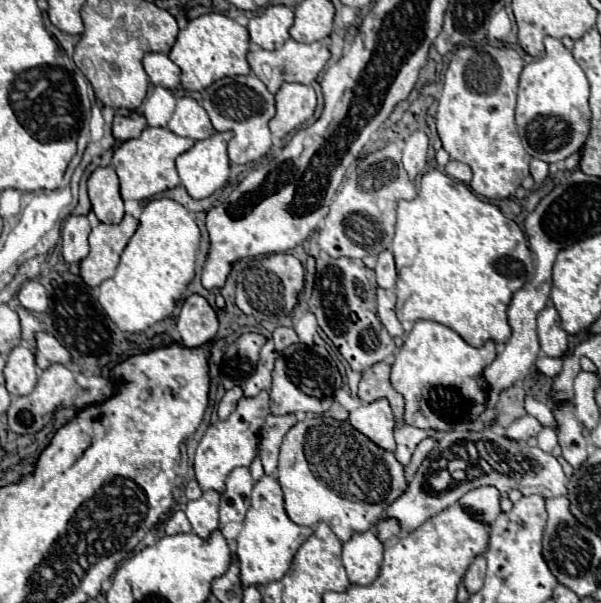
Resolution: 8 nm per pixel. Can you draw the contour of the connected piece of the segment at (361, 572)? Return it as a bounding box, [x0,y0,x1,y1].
[342,530,382,584]

